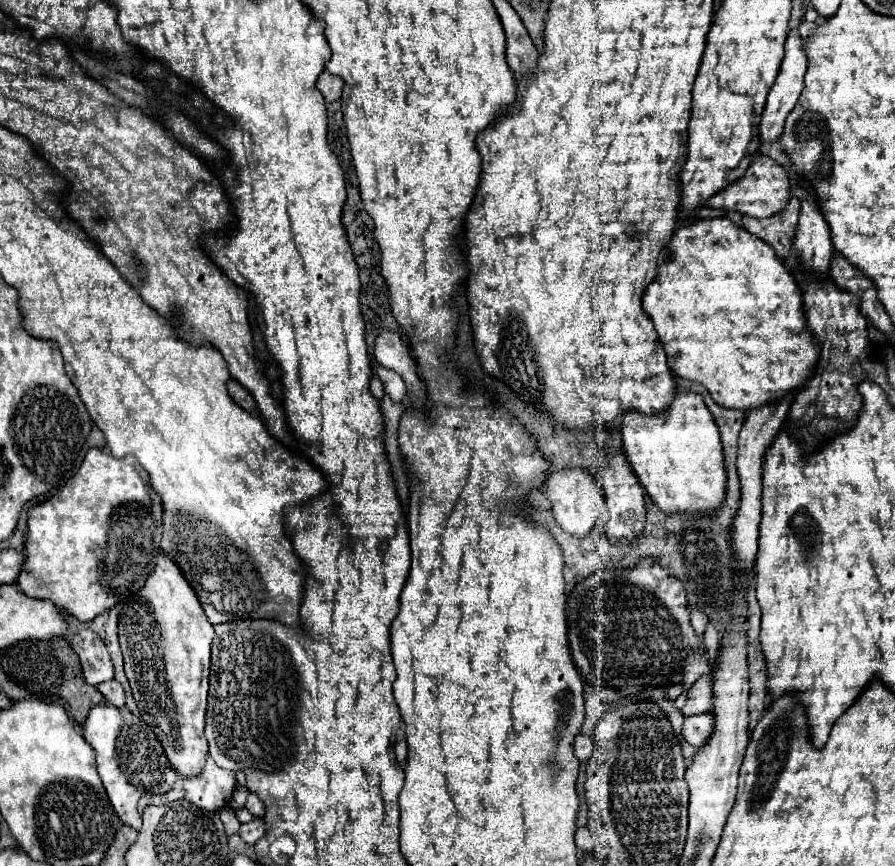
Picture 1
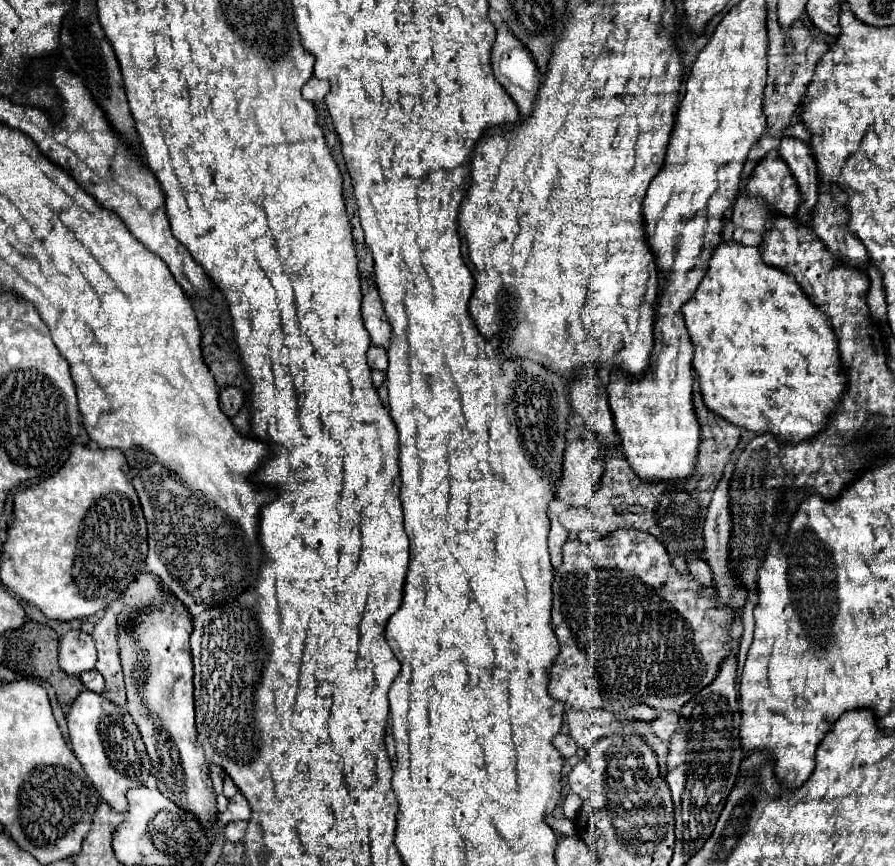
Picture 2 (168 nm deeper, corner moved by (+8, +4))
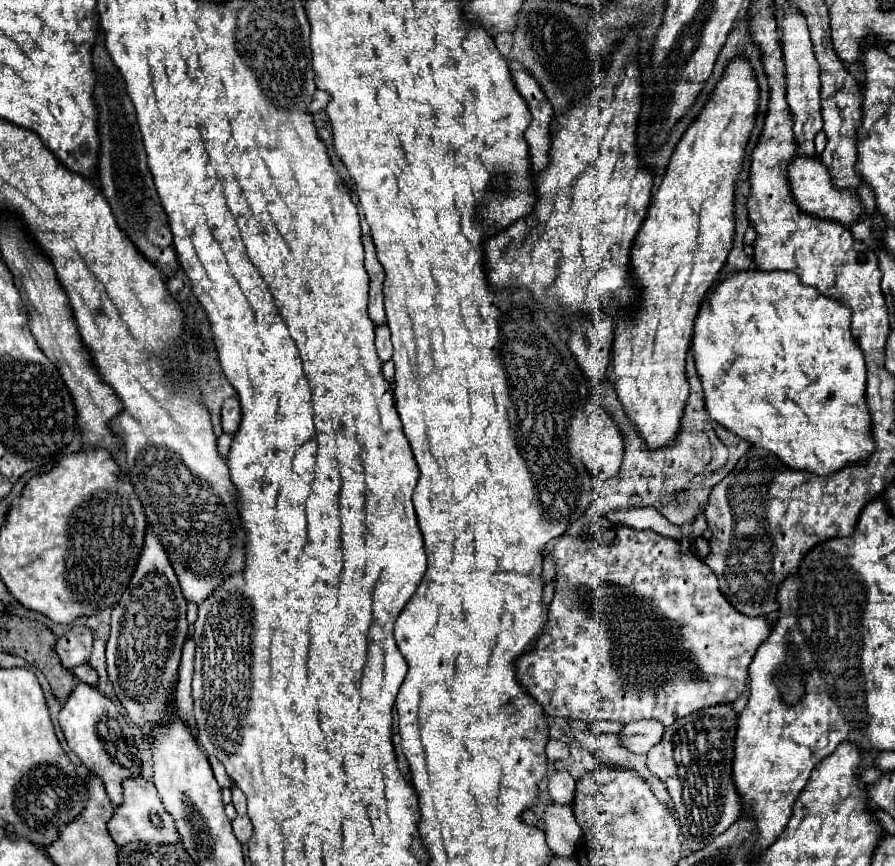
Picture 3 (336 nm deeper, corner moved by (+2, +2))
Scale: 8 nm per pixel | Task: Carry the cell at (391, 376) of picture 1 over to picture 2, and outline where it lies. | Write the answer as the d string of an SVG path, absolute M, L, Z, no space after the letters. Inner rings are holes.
M370 346L368 350L368 366L370 370L380 370L380 372L388 372L388 356L384 348L378 346Z

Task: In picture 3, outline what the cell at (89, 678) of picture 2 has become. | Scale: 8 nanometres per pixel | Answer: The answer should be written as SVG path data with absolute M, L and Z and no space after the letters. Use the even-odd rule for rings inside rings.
M80 664L78 668L72 670L72 674L80 680L80 682L88 682L90 686L94 686L98 682L98 674L90 664Z

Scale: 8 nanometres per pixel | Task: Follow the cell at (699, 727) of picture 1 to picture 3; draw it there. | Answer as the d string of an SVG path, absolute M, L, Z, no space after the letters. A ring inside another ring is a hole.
M640 720L626 724L618 736L624 748L628 748L632 754L646 754L648 748L660 742L660 736L664 732L664 726L654 720Z

